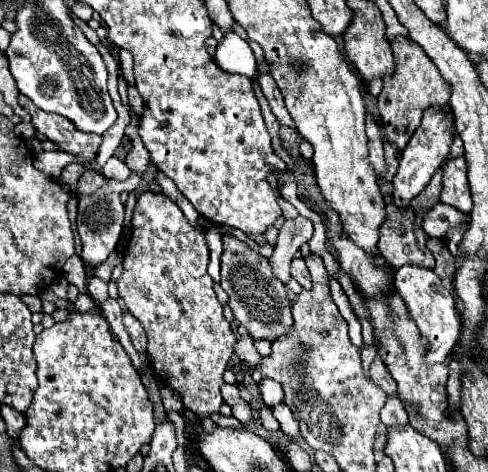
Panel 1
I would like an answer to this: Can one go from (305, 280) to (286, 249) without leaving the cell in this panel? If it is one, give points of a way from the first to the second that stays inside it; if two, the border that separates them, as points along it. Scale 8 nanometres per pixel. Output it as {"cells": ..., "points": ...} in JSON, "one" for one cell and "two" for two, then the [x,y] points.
{"cells":"two","points":[[292,278],[292,260],[296,256],[300,255]]}

